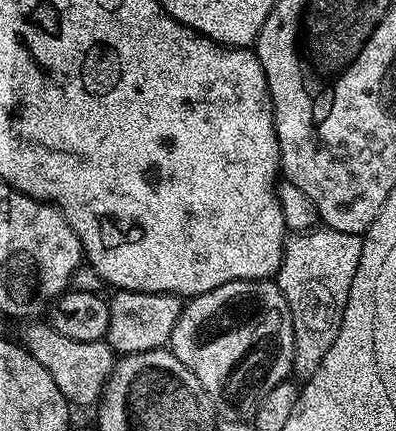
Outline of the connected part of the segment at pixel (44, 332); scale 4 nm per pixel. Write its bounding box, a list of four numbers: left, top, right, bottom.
[21,323,116,406]

